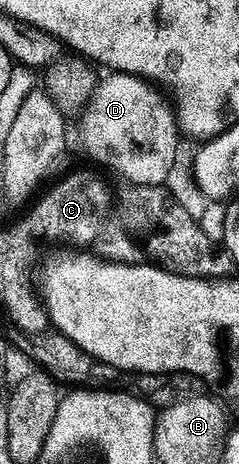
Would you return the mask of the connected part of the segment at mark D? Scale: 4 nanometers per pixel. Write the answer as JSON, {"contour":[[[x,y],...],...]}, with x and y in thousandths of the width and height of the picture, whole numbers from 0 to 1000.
{"contour":[[[469,155],[406,179],[364,220],[364,241],[368,295],[351,319],[377,343],[439,353],[536,397],[690,394],[736,353],[745,269],[707,218],[623,175],[523,155]]]}

